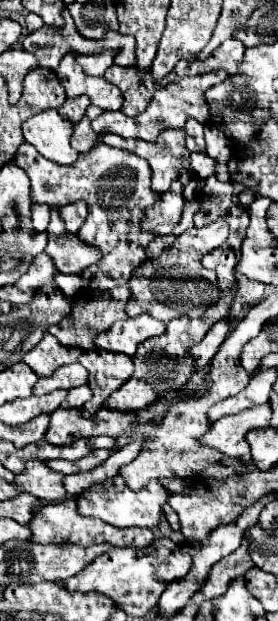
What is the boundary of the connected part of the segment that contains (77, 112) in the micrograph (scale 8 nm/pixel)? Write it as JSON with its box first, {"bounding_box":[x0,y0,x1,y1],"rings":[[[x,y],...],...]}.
{"bounding_box":[58,96,90,122],"rings":[[[80,96],[80,98],[74,98],[74,100],[66,100],[66,104],[62,108],[58,108],[58,114],[68,118],[70,122],[80,122],[86,114],[86,108],[90,106],[90,100],[86,100],[86,96]]]}

